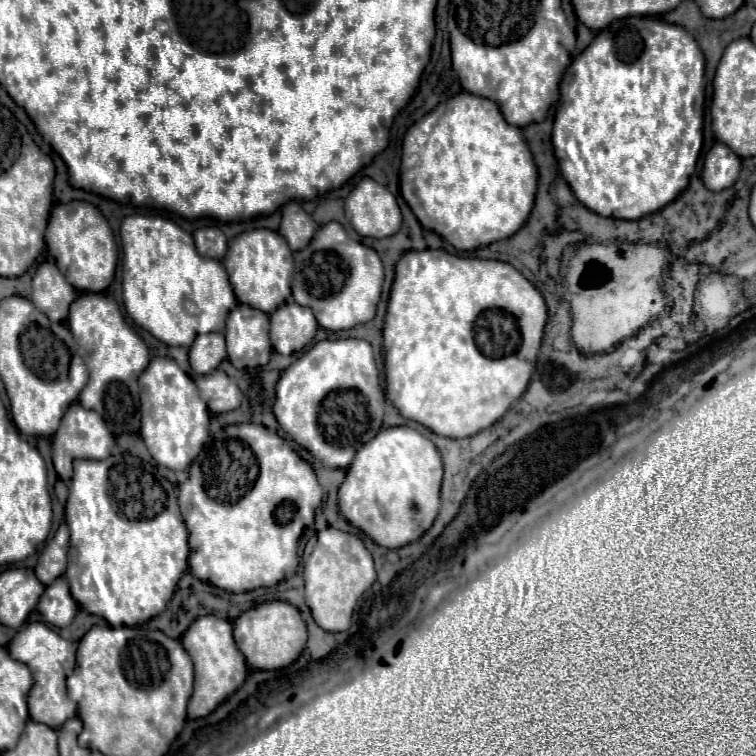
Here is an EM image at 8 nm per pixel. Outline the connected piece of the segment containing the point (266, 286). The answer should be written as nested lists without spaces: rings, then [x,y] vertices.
[[[252,229],[240,233],[228,247],[228,255],[222,261],[228,271],[230,283],[240,303],[256,307],[264,313],[272,313],[290,297],[290,275],[294,271],[292,251],[286,239],[270,229]]]

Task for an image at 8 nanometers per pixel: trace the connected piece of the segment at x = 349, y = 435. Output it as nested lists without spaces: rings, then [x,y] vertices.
[[[364,339],[318,341],[282,371],[276,385],[274,415],[278,425],[324,467],[346,469],[354,453],[382,427],[384,395],[378,387],[372,345]]]

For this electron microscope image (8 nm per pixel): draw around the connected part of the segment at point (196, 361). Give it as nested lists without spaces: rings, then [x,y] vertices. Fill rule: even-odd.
[[[222,333],[198,335],[196,343],[190,347],[190,367],[196,375],[206,375],[214,371],[222,359],[226,359],[226,343]]]

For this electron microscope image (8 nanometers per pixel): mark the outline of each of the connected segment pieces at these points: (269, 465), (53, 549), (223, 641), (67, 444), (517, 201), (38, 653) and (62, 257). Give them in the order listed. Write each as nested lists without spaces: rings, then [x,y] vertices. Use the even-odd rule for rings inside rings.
[[[240,423],[224,427],[222,433],[212,437],[210,453],[206,447],[206,451],[196,457],[190,467],[188,481],[180,487],[178,501],[182,519],[188,527],[190,571],[198,579],[224,591],[242,593],[258,587],[272,587],[296,573],[299,564],[298,543],[308,523],[314,523],[316,505],[322,503],[322,489],[314,469],[302,457],[298,457],[298,453],[276,431],[256,423]],[[250,463],[252,467],[258,463],[258,477],[256,469],[252,469],[252,491],[248,485]]]
[[[60,523],[54,537],[46,541],[46,547],[40,553],[38,563],[34,567],[36,577],[44,585],[52,583],[66,571],[66,551],[68,551],[68,527],[66,523]]]
[[[206,615],[196,619],[186,633],[182,635],[182,645],[194,661],[194,693],[188,701],[188,717],[198,719],[212,713],[222,701],[226,701],[246,679],[248,665],[244,655],[240,655],[234,639],[232,639],[232,623],[216,617]],[[232,679],[232,685],[230,685]]]
[[[72,403],[68,411],[64,413],[64,419],[60,423],[60,429],[52,437],[52,461],[54,469],[60,475],[64,483],[70,481],[72,475],[72,461],[74,459],[106,459],[110,455],[110,449],[114,445],[114,435],[108,431],[104,419],[96,415],[96,411],[88,411],[80,407],[80,403]]]
[[[466,91],[413,124],[402,143],[402,197],[424,229],[436,231],[460,251],[514,235],[531,213],[537,181],[537,168],[522,131],[504,121],[496,101]]]
[[[30,623],[22,631],[16,633],[16,637],[8,645],[8,653],[26,663],[34,677],[34,687],[28,695],[28,711],[30,719],[44,723],[52,729],[58,729],[64,721],[76,717],[76,701],[68,699],[66,693],[66,677],[74,669],[74,655],[76,655],[76,643],[62,639],[56,631],[52,631],[44,623]]]
[[[70,201],[64,205],[54,205],[46,229],[46,245],[68,283],[72,283],[78,291],[102,293],[112,283],[118,251],[108,221],[92,203]]]

